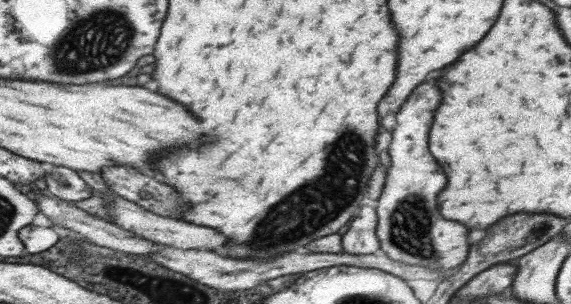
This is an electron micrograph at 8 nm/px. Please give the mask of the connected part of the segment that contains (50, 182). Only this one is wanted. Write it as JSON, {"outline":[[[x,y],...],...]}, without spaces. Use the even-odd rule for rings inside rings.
{"outline":[[[50,166],[44,174],[46,180],[46,192],[52,196],[58,196],[68,202],[80,202],[92,198],[96,194],[92,188],[88,188],[74,170],[64,166]]]}

